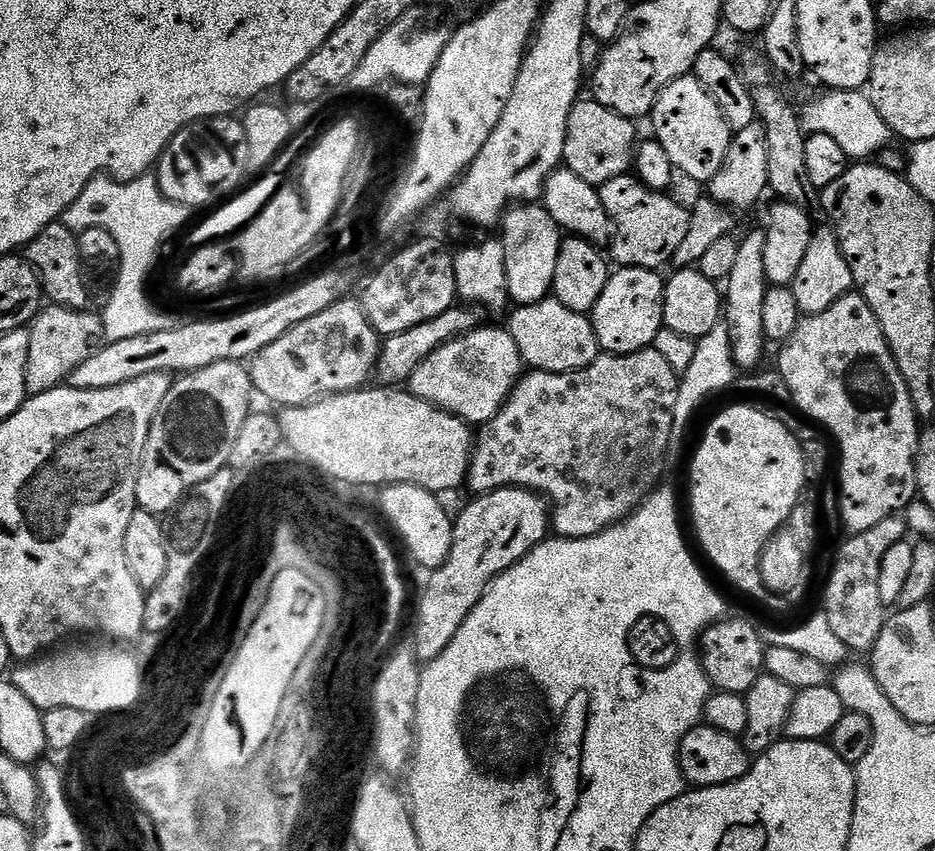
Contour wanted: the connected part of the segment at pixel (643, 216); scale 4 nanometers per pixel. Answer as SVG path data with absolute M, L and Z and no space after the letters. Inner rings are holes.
M629 174L610 178L610 182L599 185L602 206L606 206L606 214L612 219L612 251L611 259L617 265L626 268L663 269L671 265L678 245L686 239L686 230L690 230L691 211L683 208L676 200L663 191L648 188L635 175Z

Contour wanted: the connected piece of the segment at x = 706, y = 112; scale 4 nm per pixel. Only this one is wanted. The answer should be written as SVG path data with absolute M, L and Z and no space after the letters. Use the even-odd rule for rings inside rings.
M689 74L667 84L652 108L651 120L652 128L656 131L654 140L666 150L667 157L680 176L711 182L714 174L722 170L722 162L734 133L726 118L722 118L718 102L706 94L695 76Z

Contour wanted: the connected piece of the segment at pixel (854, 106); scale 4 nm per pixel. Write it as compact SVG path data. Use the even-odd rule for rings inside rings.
M828 90L823 94L825 96L810 101L800 112L800 125L808 136L826 134L834 138L834 142L838 142L838 146L846 150L848 159L852 162L867 161L891 145L888 143L893 142L894 135L867 94L860 90L855 92Z

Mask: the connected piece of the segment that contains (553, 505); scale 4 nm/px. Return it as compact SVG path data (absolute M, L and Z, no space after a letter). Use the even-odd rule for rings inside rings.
M655 347L644 348L640 352L625 356L601 354L590 366L573 372L525 371L512 393L509 394L502 410L498 410L498 414L494 414L492 421L483 425L475 433L472 461L468 467L467 487L472 487L473 493L476 494L493 492L499 488L526 488L530 492L539 492L550 505L551 531L565 540L577 540L605 532L612 525L632 515L649 498L653 489L661 483L660 475L664 472L664 466L666 467L670 432L674 427L674 410L680 379L681 377L676 374L669 362L666 362L666 358L662 358L662 354Z

